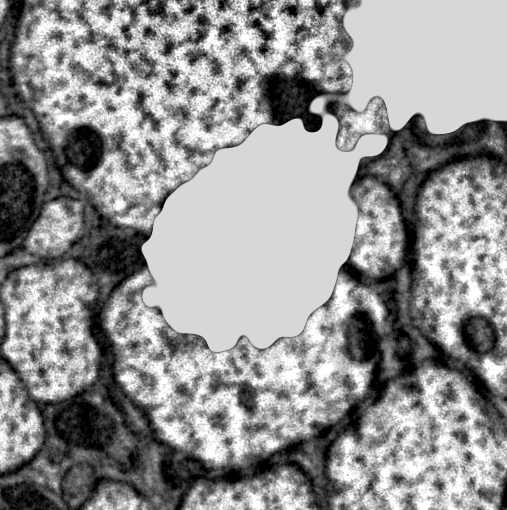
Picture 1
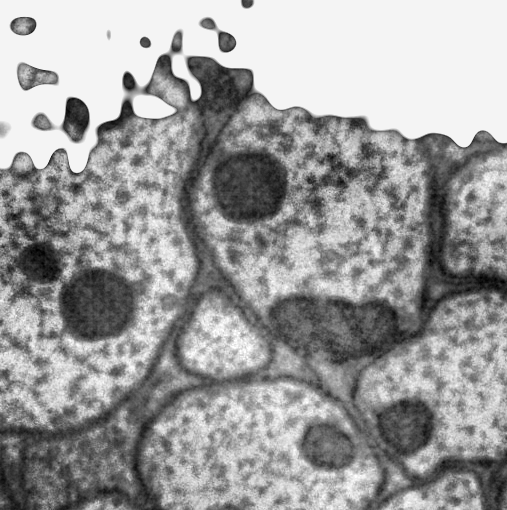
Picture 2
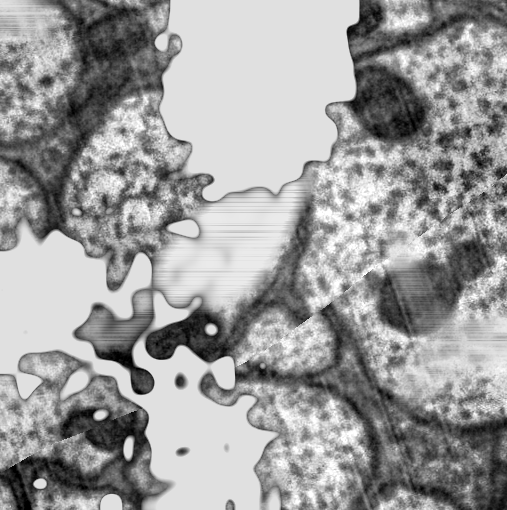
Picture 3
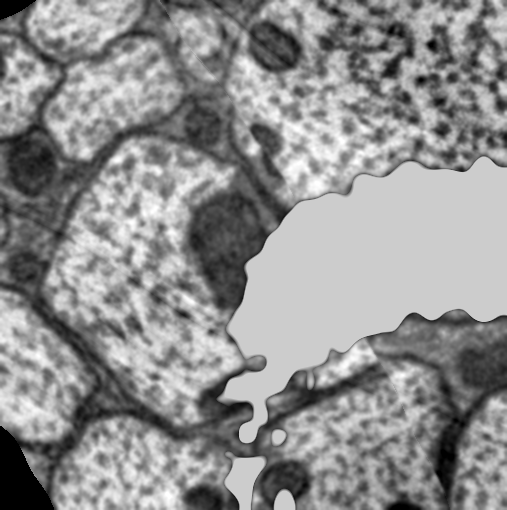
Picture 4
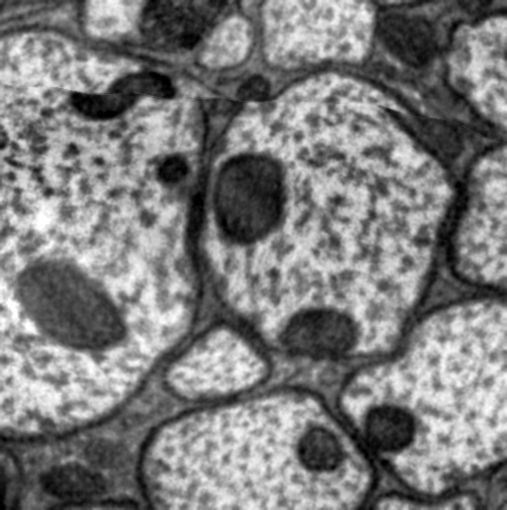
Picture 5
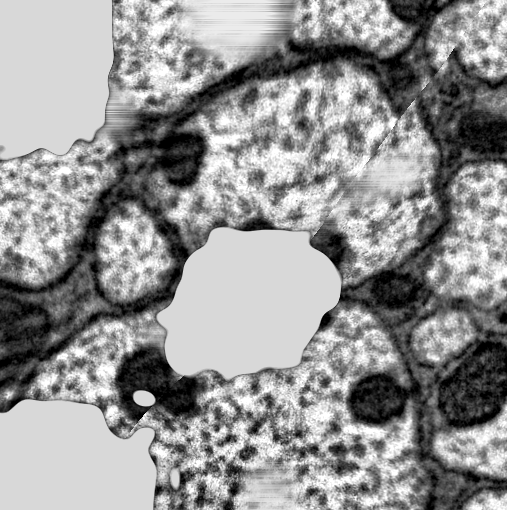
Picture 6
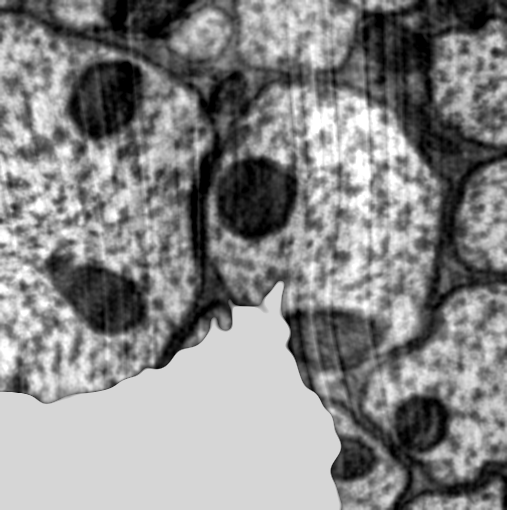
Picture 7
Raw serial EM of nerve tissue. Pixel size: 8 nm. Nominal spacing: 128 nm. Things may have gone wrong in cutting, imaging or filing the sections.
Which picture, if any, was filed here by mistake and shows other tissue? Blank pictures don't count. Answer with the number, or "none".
none

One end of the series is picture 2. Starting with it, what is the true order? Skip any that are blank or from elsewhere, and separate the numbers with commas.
2, 3, 7, 5, 4, 6, 1

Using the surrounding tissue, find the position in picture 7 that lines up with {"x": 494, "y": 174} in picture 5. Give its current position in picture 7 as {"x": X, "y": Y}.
{"x": 496, "y": 180}

